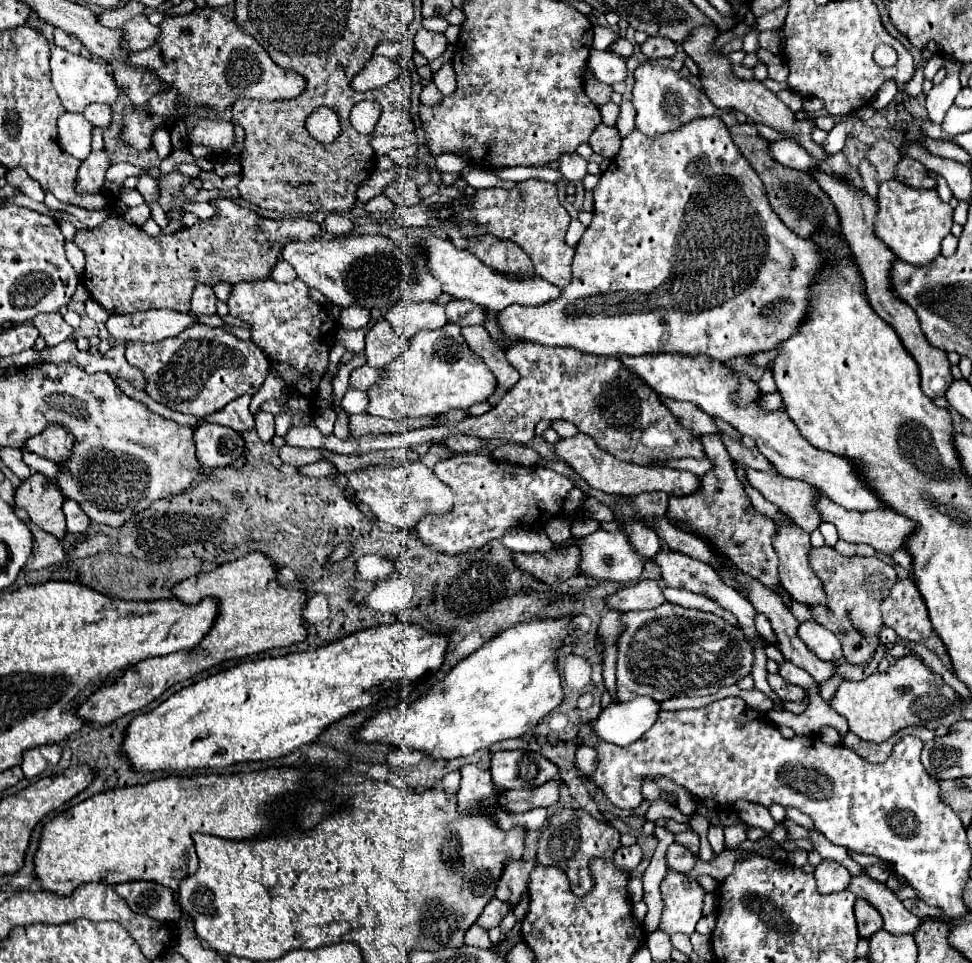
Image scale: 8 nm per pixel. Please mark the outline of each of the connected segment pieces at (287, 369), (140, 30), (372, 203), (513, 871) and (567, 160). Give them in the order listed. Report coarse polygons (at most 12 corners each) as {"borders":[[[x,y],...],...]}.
{"borders":[[[298,277],[232,285],[228,315],[250,325],[276,397],[312,399],[338,323]],[[144,15],[132,17],[120,31],[128,51],[148,49],[160,35]],[[378,195],[368,201],[368,213],[382,215],[394,209],[388,197]],[[506,861],[496,897],[514,907],[534,861]],[[578,153],[558,159],[568,181],[582,181],[588,175],[588,161]]]}

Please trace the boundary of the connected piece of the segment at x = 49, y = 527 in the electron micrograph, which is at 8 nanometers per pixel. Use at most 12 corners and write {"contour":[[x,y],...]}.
{"contour":[[42,473],[14,495],[16,507],[46,533],[62,539],[64,495]]}

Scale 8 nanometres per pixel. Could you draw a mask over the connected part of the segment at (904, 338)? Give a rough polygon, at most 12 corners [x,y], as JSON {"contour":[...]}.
{"contour":[[812,175],[838,209],[872,309],[916,359],[922,391],[954,381],[914,309],[890,289],[896,257],[872,231],[876,201],[828,175]]}

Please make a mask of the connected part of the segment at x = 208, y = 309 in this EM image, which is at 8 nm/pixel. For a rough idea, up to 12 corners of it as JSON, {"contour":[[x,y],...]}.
{"contour":[[210,285],[192,293],[194,313],[216,315],[216,297]]}

